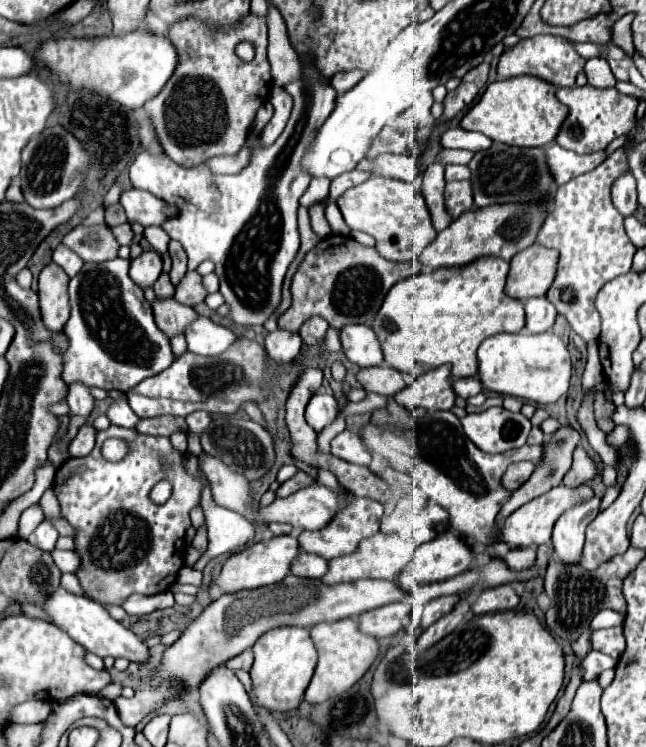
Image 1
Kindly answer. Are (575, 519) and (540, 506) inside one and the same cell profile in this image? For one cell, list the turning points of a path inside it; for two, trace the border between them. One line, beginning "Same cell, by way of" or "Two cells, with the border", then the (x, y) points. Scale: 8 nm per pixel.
Two cells, with the border (551, 544), (552, 532), (559, 517), (562, 517), (563, 513), (570, 511), (573, 507), (586, 503), (596, 497)

